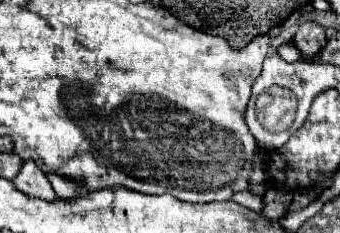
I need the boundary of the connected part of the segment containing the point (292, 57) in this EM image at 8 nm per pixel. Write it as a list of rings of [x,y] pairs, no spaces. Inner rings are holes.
[[[282,43],[282,45],[278,47],[278,55],[280,55],[284,61],[288,61],[288,63],[294,63],[294,61],[304,61],[304,59],[300,59],[298,49],[294,49],[294,45],[290,45],[290,43]]]

